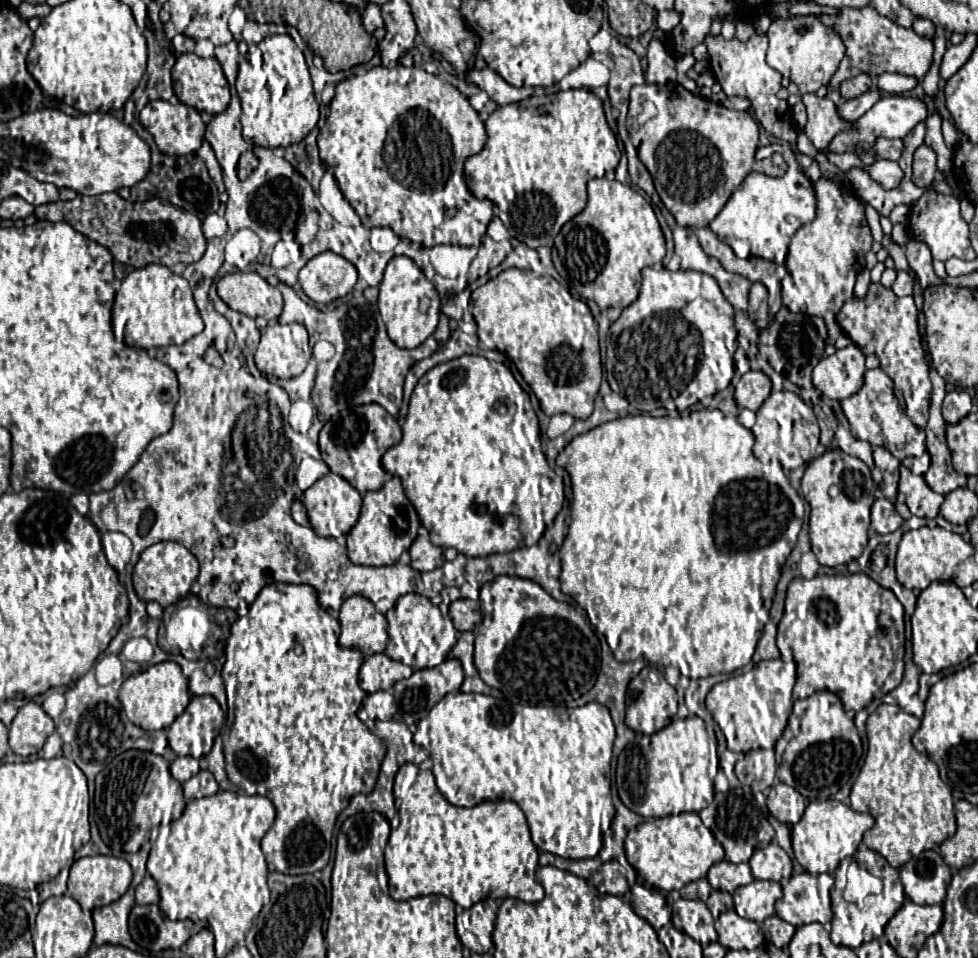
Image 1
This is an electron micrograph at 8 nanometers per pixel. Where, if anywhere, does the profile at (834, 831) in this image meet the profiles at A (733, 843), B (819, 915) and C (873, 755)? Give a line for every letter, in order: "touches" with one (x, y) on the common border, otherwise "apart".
A: apart
B: touches (818, 873)
C: touches (863, 812)

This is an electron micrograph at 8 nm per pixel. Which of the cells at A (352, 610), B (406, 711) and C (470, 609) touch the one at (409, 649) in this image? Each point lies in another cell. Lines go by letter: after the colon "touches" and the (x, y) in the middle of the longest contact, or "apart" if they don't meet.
A: touches (387, 633)
B: touches (427, 667)
C: touches (455, 628)

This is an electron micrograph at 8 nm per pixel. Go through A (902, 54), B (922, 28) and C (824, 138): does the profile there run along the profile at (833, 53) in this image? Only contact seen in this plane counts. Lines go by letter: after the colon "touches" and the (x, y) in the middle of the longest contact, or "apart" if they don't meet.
A: touches (843, 43)
B: apart
C: touches (807, 92)

